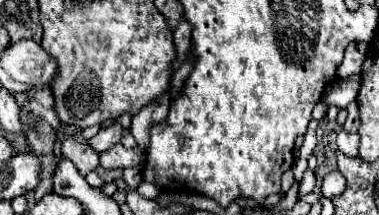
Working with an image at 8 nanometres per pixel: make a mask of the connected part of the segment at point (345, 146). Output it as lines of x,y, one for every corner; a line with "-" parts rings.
340,131
338,133
338,149
348,155
348,157
358,157
358,133
346,133
346,131

